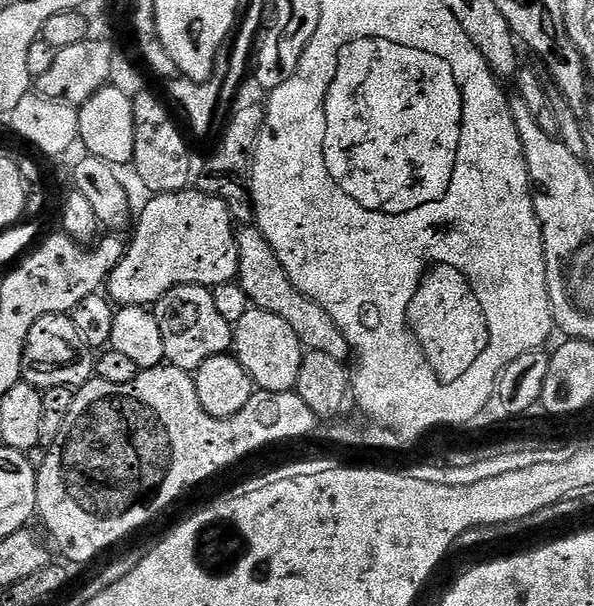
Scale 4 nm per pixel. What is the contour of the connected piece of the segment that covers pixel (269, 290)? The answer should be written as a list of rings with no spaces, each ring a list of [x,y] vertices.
[[[240,226],[235,240],[239,258],[237,282],[251,298],[252,308],[281,317],[281,321],[286,321],[289,329],[293,329],[293,333],[297,333],[297,337],[307,351],[325,353],[337,361],[347,363],[352,358],[352,353],[349,341],[345,341],[345,333],[341,333],[341,329],[337,329],[337,321],[333,321],[333,317],[329,317],[329,313],[325,313],[325,309],[321,309],[321,305],[317,305],[317,301],[305,297],[305,293],[301,293],[297,289],[297,285],[293,285],[293,281],[289,281],[289,273],[285,273],[285,269],[281,269],[281,261],[277,261],[277,253],[273,253],[269,241],[265,241],[265,237],[259,232],[258,227]]]

